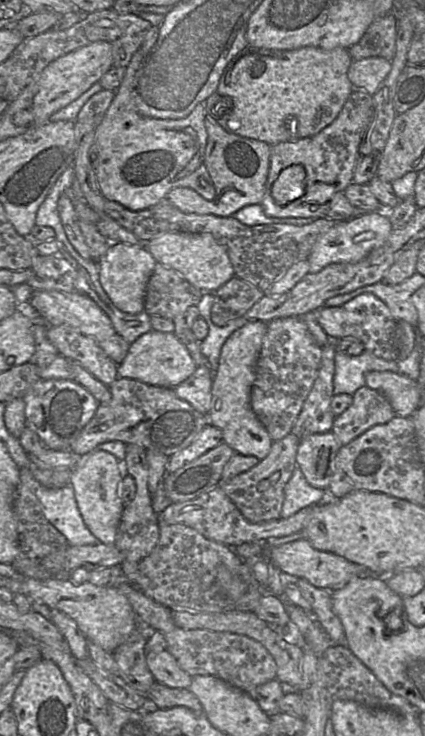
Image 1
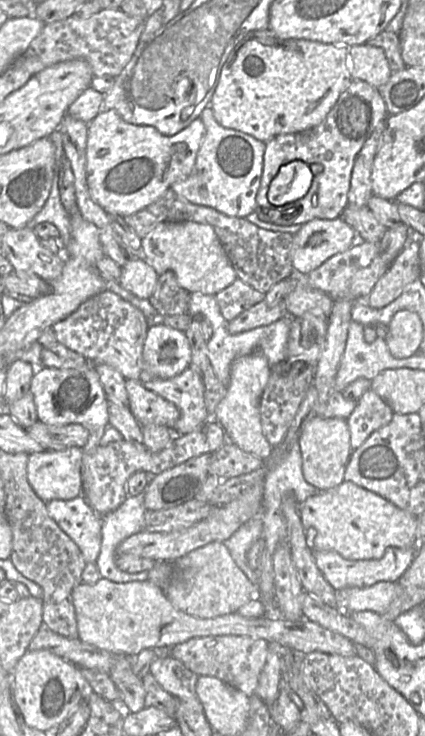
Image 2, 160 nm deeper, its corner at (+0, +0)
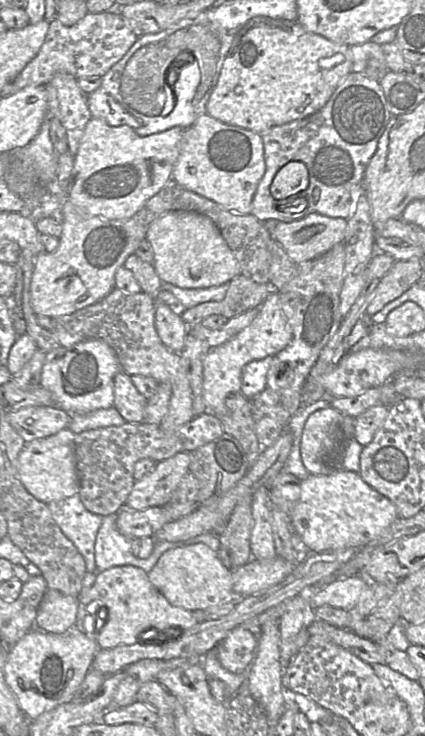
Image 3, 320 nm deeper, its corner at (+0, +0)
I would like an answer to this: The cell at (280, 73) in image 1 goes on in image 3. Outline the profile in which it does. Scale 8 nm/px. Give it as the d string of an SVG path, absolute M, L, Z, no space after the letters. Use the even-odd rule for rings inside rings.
M255 17L235 35L217 85L206 104L206 113L223 123L262 135L275 126L301 120L319 111L351 71L350 46L309 32L297 21Z

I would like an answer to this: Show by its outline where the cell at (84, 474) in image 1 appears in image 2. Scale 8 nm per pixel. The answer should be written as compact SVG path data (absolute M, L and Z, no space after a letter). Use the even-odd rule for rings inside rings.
M93 364L72 369L37 369L30 391L34 396L39 421L48 425L81 424L89 431L83 452L93 452L99 446L109 425L109 413L108 400Z

